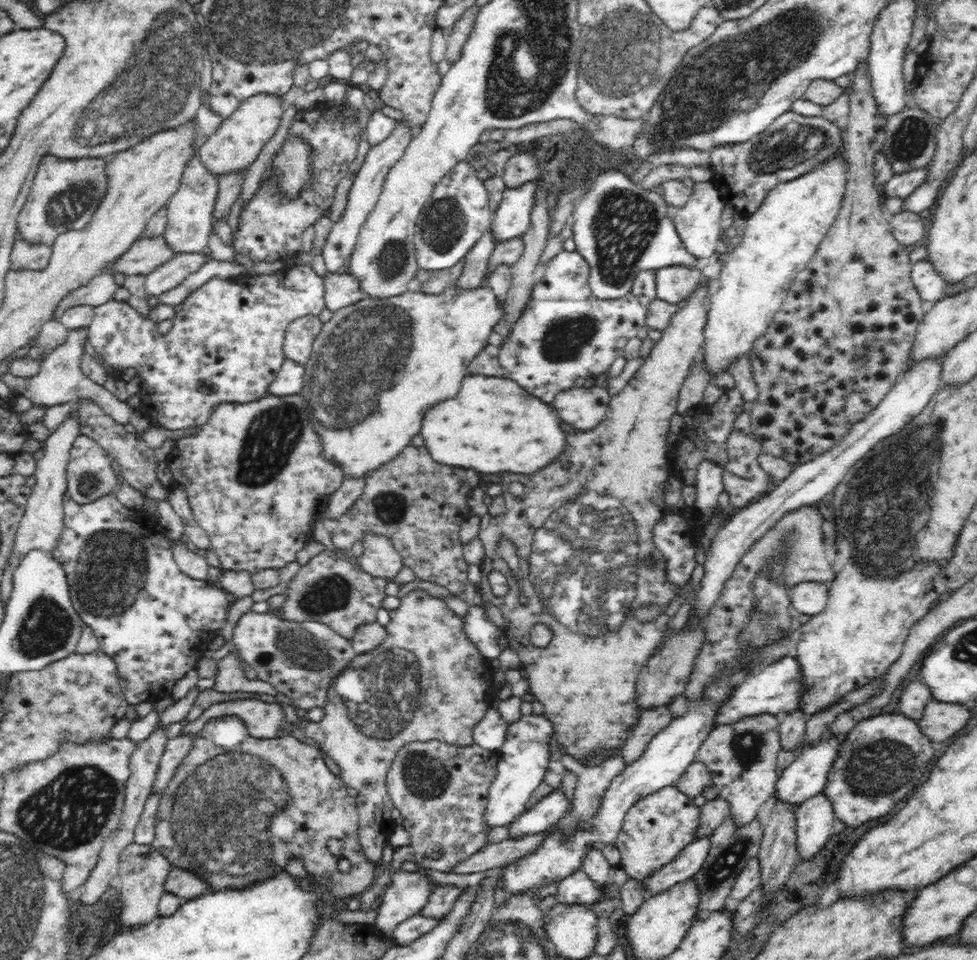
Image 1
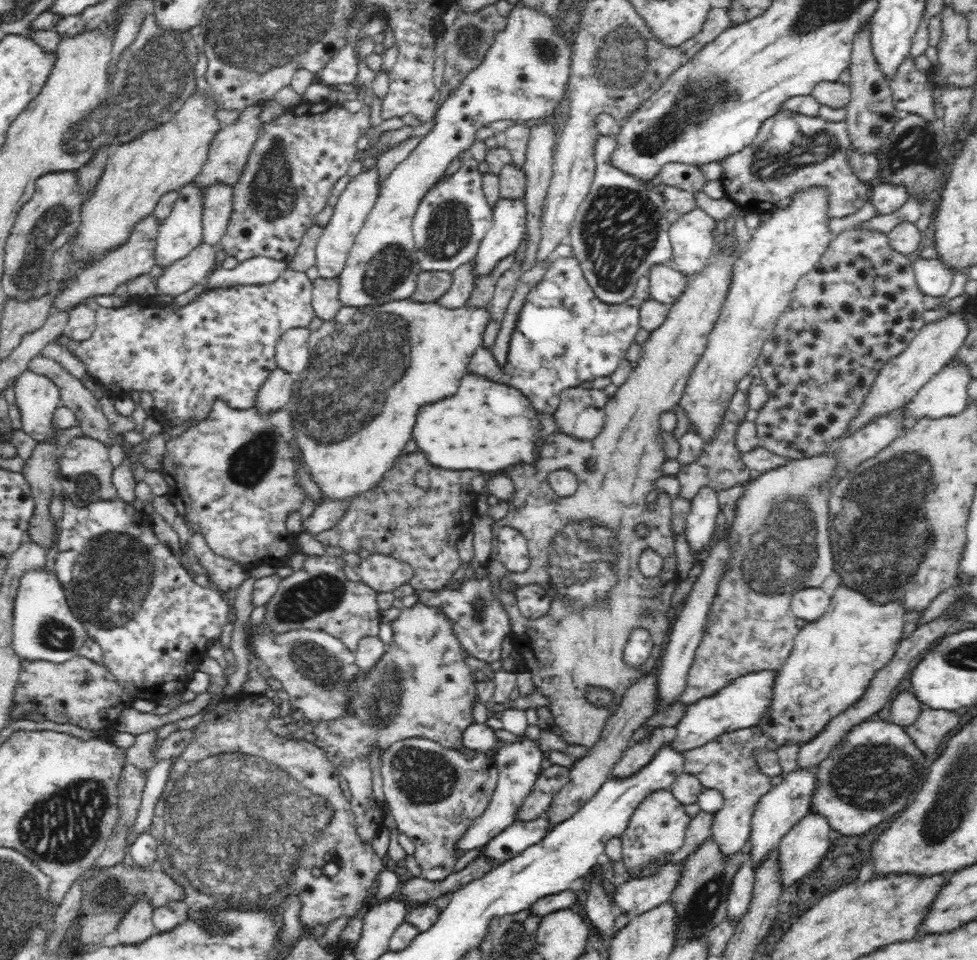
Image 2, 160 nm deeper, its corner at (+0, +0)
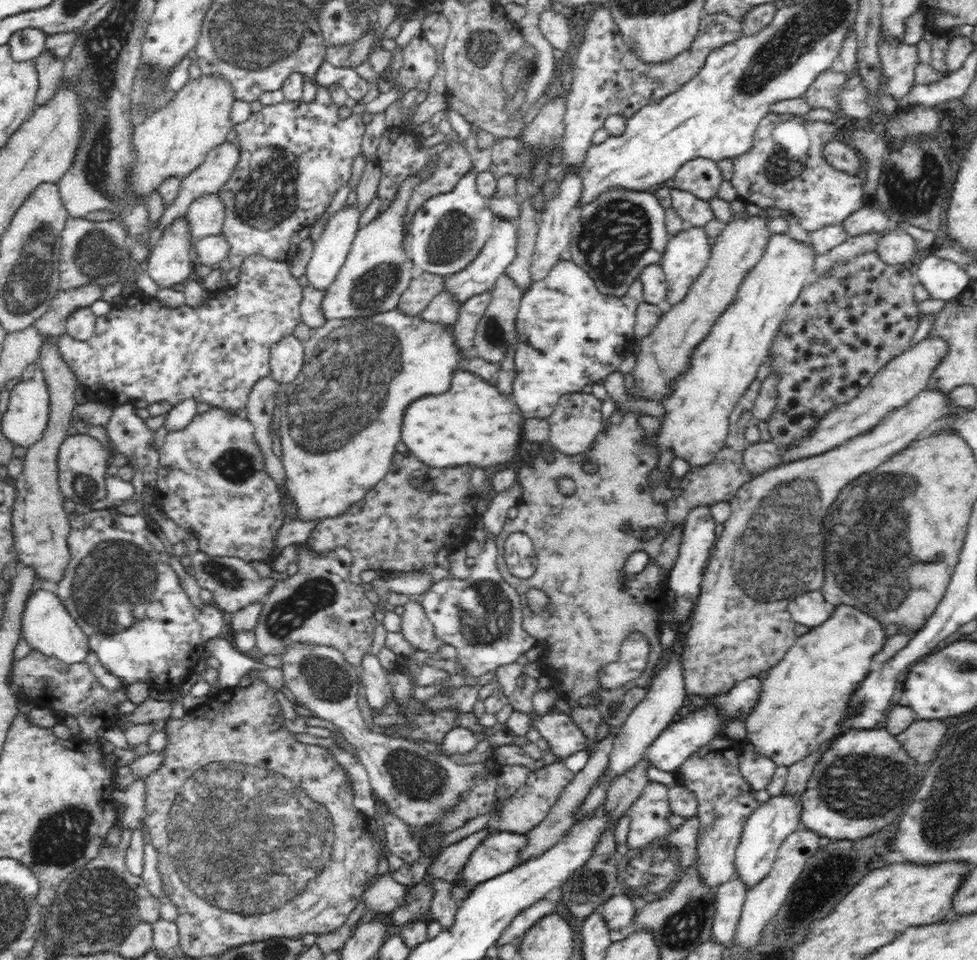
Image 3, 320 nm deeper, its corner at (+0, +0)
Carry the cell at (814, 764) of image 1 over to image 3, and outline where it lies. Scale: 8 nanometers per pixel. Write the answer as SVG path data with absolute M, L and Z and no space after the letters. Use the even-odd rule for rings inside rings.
M778 795L772 797L759 805L759 807L748 817L743 828L741 840L734 854L735 878L744 883L744 889L749 891L754 885L757 885L763 878L768 876L780 845L784 839L794 832L796 824L800 821L800 812L802 807L792 795Z

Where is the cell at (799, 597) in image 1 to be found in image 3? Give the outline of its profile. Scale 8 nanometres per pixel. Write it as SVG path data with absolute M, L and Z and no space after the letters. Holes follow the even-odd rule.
M818 590L799 594L790 601L789 609L795 623L814 629L834 614L835 606L824 600Z

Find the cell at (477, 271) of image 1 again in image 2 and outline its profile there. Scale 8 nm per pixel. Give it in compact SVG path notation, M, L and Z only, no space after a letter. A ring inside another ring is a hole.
M473 260L452 273L451 288L436 301L449 309L459 309L466 306L468 298L474 291L475 278L472 275Z

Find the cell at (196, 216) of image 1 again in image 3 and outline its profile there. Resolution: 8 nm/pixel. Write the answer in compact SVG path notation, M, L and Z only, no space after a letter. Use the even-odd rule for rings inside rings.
M180 217L170 226L166 226L163 235L156 244L148 259L146 273L162 290L174 290L177 284L183 284L191 278L193 273L193 259L190 250L193 249L195 239L189 232L188 217Z

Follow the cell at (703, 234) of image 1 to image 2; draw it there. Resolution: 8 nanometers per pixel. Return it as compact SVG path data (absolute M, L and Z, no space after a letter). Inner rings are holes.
M700 207L679 215L669 230L673 245L673 258L669 264L688 279L700 272L716 253L718 239L712 236L714 228L714 218Z

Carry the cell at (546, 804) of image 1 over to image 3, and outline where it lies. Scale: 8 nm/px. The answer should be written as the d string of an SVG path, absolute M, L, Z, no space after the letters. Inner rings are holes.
M494 832L472 851L459 875L461 882L452 883L450 892L456 905L465 901L471 890L482 881L508 872L520 863L518 854L526 846L526 835Z

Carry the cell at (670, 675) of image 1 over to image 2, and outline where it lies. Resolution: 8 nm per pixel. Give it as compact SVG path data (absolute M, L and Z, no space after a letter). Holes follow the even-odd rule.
M657 669L649 675L640 677L626 689L616 712L605 723L605 730L602 731L602 736L598 742L588 749L584 757L573 763L569 781L554 796L553 803L544 814L544 817L548 819L546 832L549 833L555 825L568 820L573 814L576 814L598 792L598 789L611 776L614 764L622 758L623 752L630 746L632 734L654 714L654 708L656 708L656 684L658 684L656 673Z

